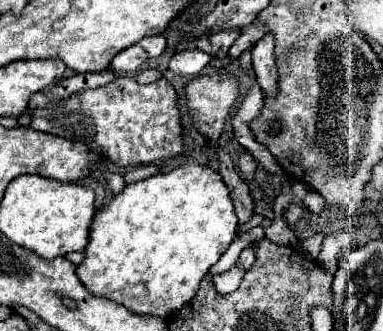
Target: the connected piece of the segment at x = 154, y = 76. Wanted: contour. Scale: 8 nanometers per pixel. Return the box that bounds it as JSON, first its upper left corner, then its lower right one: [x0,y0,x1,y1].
[135,68,163,84]

